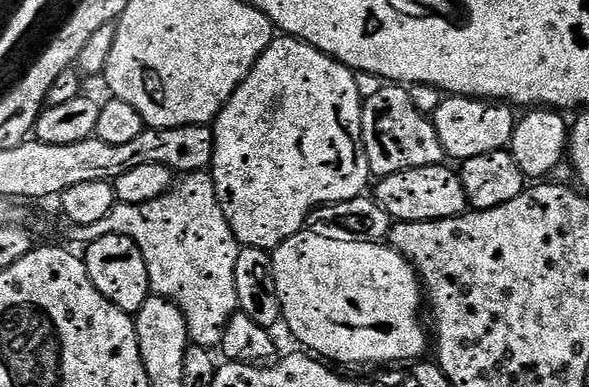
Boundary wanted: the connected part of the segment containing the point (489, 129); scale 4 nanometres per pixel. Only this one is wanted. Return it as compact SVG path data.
M468 94L442 97L439 108L433 110L431 117L446 155L450 159L457 158L458 163L471 160L471 156L487 156L487 152L506 149L513 139L513 129L517 127L512 105L496 100L470 98Z

